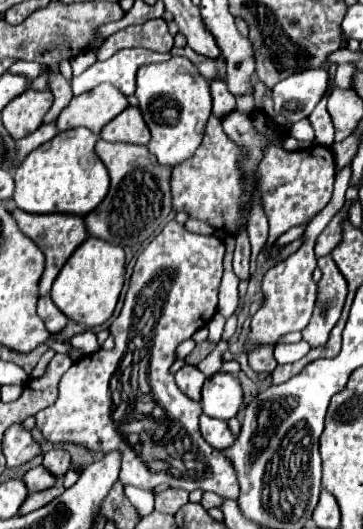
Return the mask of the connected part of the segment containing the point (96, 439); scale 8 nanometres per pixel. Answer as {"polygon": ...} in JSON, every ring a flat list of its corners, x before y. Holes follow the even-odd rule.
{"polygon":[[171,220,141,252,137,258,131,284,125,296,125,304,117,320,111,324,111,334,115,338,113,350,97,350,95,354,83,356,75,362,59,382,59,398,55,404,37,412,37,428,43,436,55,444,75,442,93,452,111,452,119,450,123,454,119,480,123,484,133,484,143,490,151,490,163,484,183,490,211,490,223,498,237,500,239,484,235,468,227,456,219,450,213,450,199,432,199,414,203,412,197,402,191,402,181,390,177,390,175,378,171,374,171,364,177,360,177,346,191,338,199,328,207,326,213,314,217,312,217,294,223,276,223,256,225,244,217,236,201,236,187,232,183,224],[133,410,155,410,143,412,137,420]]}

